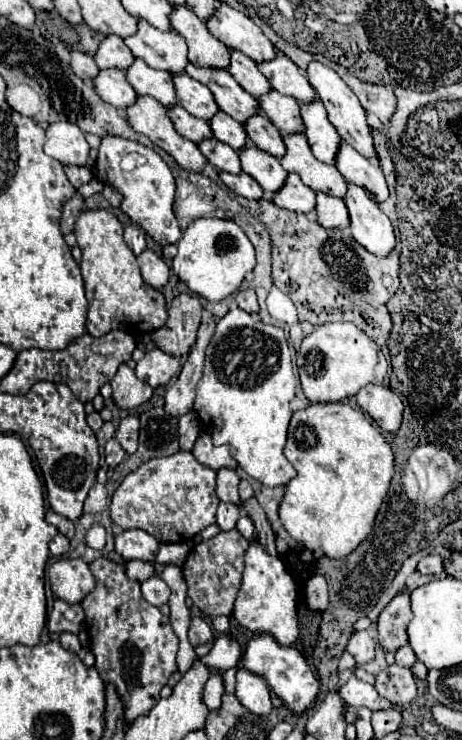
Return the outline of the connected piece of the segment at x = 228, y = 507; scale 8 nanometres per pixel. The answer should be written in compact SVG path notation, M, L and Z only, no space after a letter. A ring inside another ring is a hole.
M220 502L218 512L216 512L216 524L218 524L218 528L222 532L232 530L236 526L238 518L240 518L240 508L236 504L224 504L224 502Z

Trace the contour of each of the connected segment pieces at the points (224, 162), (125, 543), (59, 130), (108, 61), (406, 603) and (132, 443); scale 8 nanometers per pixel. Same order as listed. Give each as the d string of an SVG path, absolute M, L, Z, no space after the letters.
M206 138L198 144L200 152L206 156L206 160L216 166L218 170L238 174L240 172L240 160L236 150L232 150L228 144L216 140L216 138Z
M124 530L120 536L116 536L116 552L124 560L140 558L144 562L153 562L158 550L159 542L144 530Z
M56 122L46 128L44 152L62 164L84 166L88 160L88 142L84 132L72 122Z
M110 34L98 46L98 52L94 54L94 62L98 64L98 68L126 70L134 62L134 56L132 56L130 48L124 44L124 40L120 36Z
M408 594L394 596L392 602L378 616L380 644L392 644L392 652L396 652L400 646L408 644L406 626L410 622L410 618L412 618L410 596Z
M126 416L120 422L120 428L116 432L116 440L122 444L122 448L126 448L126 454L134 454L136 452L138 428L140 428L140 422L138 422L136 416Z

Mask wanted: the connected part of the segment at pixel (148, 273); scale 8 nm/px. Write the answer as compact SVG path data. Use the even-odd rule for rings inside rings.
M144 250L140 256L138 256L138 264L140 264L140 270L142 270L142 278L154 286L156 290L160 290L166 282L168 282L168 276L170 276L170 268L166 266L166 262L154 252L154 250Z

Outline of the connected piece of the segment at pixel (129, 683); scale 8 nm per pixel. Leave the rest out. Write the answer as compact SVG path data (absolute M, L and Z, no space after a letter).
M96 558L90 564L90 570L96 578L96 588L82 600L82 608L86 612L86 628L90 634L90 650L96 656L96 670L100 672L104 682L112 682L118 688L120 698L126 708L126 722L148 714L148 710L160 700L160 690L166 686L170 674L176 670L176 652L178 652L178 636L170 626L170 618L162 616L160 610L148 604L140 594L140 582L130 580L126 576L126 562L112 562L108 558Z

